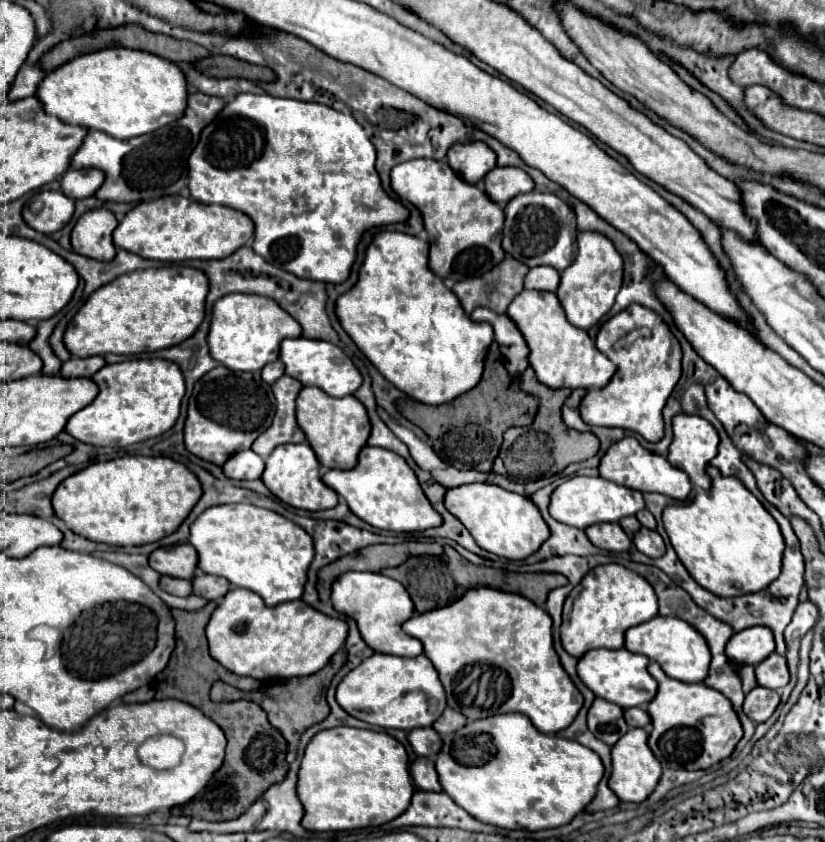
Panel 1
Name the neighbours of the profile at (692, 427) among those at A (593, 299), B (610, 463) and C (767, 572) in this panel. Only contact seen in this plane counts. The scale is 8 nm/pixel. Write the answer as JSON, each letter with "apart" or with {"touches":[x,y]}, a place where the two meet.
{"A":"apart","B":{"touches":[680,470]},"C":{"touches":[710,479]}}

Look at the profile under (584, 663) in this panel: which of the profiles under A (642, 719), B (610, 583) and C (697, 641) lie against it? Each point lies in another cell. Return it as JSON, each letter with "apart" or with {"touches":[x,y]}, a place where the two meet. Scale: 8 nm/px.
{"A":{"touches":[635,706]},"B":{"touches":[601,647]},"C":{"touches":[637,653]}}

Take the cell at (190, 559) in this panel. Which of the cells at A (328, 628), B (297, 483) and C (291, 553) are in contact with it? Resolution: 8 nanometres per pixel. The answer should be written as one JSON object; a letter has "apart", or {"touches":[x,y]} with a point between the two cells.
{"A":"apart","B":"apart","C":{"touches":[196,553]}}

